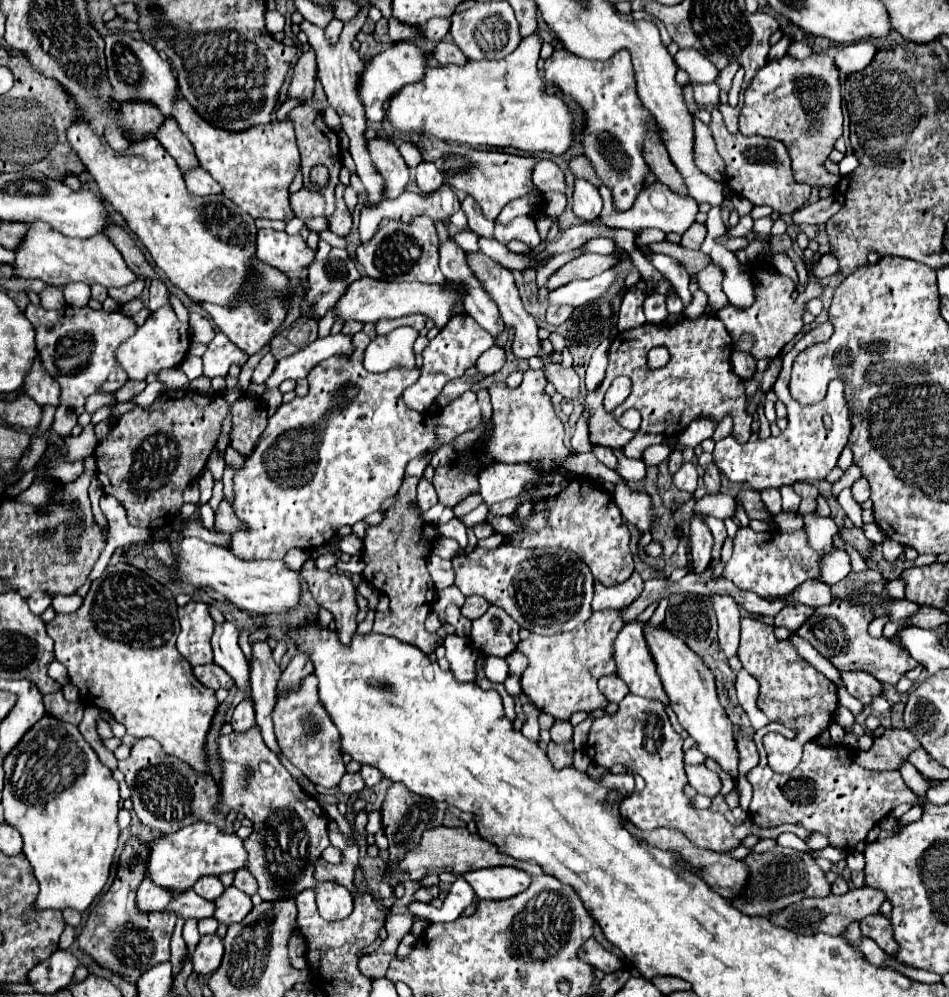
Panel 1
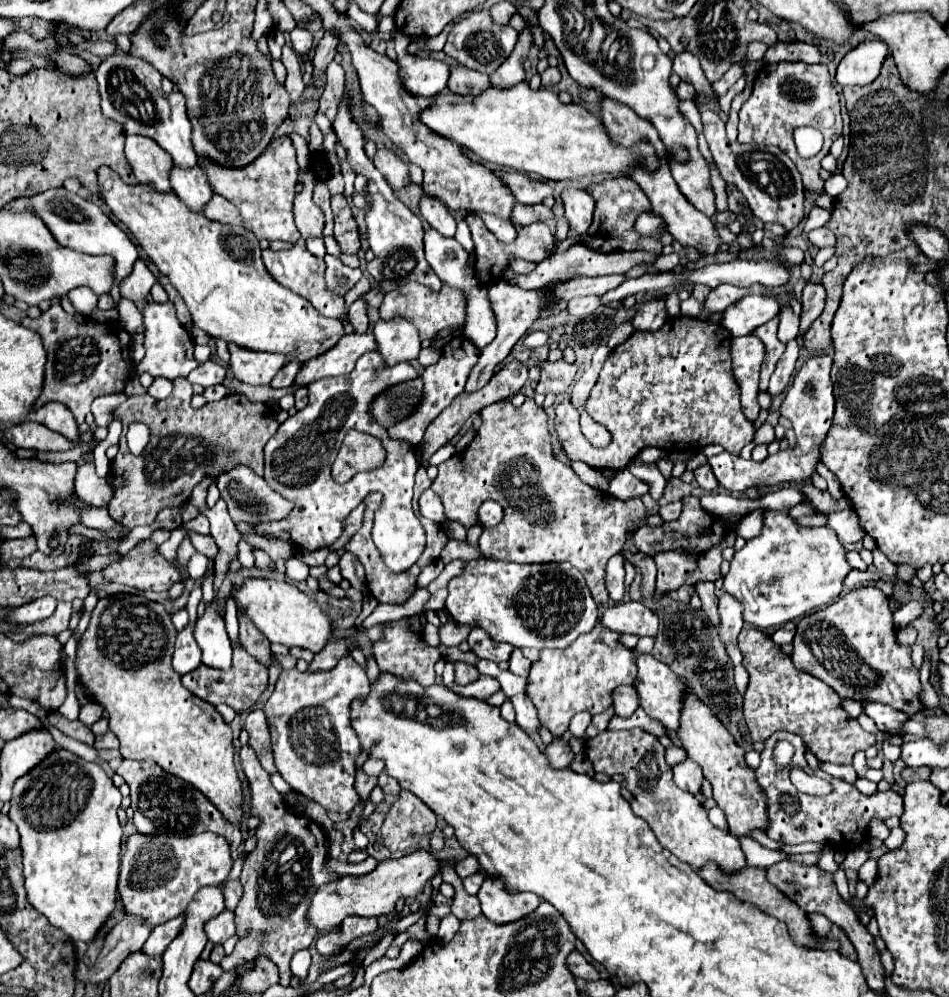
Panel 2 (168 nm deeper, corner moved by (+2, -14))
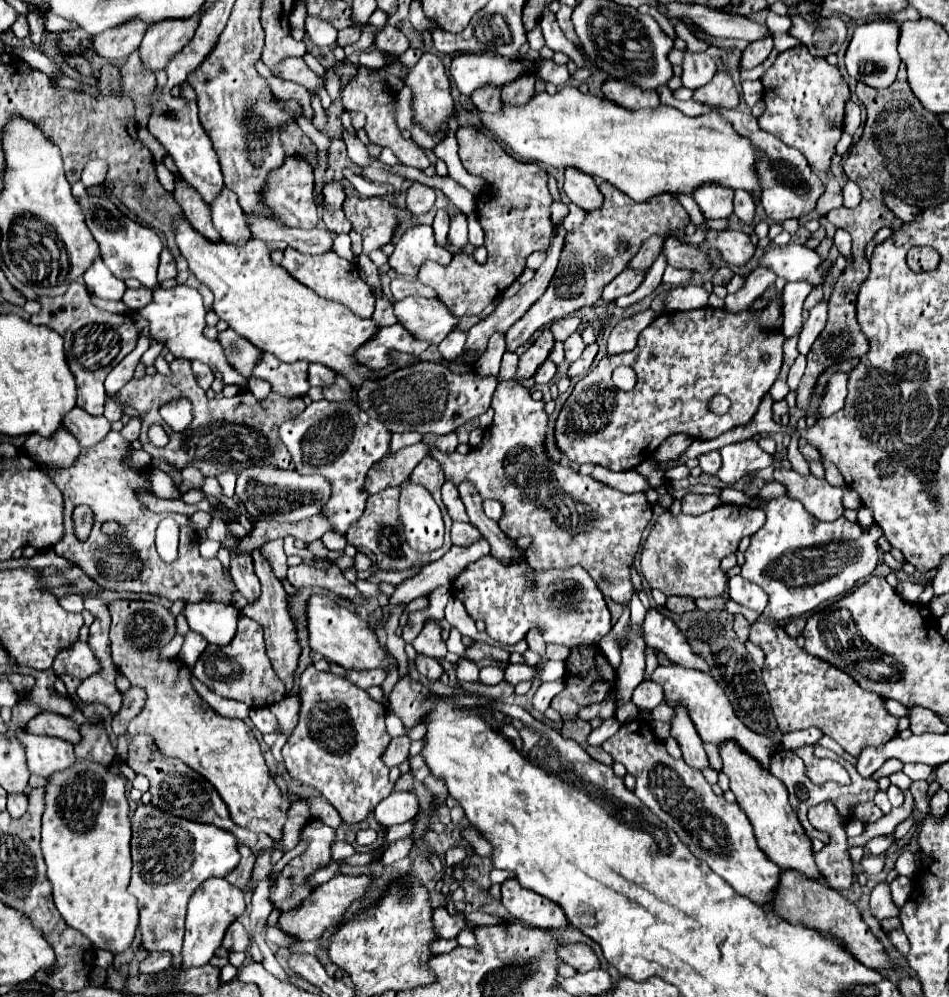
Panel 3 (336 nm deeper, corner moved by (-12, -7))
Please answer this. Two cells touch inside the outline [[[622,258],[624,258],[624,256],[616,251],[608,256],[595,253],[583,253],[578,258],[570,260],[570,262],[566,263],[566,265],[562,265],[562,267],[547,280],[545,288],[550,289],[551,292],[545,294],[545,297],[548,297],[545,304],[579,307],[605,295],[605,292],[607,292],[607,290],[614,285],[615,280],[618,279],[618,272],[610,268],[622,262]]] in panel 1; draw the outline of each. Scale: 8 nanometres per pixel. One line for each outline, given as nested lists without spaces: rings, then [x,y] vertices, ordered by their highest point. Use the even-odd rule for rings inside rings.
[[[615,252],[610,255],[602,254],[582,254],[578,258],[570,260],[566,265],[562,265],[546,282],[546,289],[556,290],[559,286],[564,286],[572,280],[588,279],[612,268],[615,264],[622,262],[622,254]]]
[[[608,269],[602,274],[588,279],[572,280],[568,284],[546,293],[545,297],[548,299],[545,304],[583,306],[591,300],[605,295],[605,292],[614,285],[616,279],[618,279],[618,272]]]

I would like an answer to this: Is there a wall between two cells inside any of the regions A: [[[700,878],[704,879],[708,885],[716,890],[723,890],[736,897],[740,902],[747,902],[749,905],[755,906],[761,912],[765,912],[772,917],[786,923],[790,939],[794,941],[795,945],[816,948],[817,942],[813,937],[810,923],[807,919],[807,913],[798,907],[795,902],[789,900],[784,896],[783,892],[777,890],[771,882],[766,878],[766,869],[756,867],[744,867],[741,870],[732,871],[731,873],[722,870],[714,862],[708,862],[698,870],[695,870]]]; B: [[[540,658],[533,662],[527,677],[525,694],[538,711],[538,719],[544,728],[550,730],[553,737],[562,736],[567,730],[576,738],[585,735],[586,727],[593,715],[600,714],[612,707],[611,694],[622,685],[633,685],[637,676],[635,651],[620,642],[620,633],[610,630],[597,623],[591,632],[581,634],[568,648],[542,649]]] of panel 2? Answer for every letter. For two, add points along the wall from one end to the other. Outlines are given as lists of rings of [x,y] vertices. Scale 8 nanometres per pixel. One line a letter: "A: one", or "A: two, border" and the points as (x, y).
A: one
B: two, border (592, 715), (586, 710), (578, 712), (570, 720), (568, 724), (569, 729)

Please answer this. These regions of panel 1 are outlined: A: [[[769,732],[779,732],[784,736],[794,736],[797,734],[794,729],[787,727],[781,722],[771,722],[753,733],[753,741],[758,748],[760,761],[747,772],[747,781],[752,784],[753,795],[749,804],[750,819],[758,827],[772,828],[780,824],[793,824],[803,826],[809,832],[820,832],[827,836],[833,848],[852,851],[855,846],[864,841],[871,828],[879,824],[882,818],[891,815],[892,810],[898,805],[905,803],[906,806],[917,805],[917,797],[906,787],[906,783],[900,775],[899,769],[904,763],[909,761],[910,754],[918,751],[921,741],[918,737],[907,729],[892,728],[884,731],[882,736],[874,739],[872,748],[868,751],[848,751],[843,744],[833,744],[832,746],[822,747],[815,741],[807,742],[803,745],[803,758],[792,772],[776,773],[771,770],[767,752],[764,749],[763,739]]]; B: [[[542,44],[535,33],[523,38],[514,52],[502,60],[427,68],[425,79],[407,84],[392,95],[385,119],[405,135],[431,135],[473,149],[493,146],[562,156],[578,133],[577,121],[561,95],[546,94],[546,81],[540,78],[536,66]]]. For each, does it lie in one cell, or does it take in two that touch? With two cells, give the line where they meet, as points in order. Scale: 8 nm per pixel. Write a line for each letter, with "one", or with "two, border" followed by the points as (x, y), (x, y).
A: two, border (855, 753), (853, 758), (860, 765), (870, 770), (898, 771)
B: one

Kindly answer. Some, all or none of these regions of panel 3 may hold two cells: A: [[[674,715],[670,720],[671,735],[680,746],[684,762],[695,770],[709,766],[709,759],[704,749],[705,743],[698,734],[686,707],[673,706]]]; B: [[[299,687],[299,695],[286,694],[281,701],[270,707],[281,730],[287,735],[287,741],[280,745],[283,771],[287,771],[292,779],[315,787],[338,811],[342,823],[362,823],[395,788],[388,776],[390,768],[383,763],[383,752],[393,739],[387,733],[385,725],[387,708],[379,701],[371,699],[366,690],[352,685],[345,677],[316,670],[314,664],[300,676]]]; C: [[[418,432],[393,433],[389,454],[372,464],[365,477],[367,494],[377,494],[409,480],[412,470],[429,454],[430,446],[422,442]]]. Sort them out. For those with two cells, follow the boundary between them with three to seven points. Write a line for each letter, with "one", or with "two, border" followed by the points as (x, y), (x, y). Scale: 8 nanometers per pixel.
A: one
B: two, border (299, 695), (298, 721), (287, 736)
C: two, border (421, 442), (403, 447), (394, 454), (388, 454)

